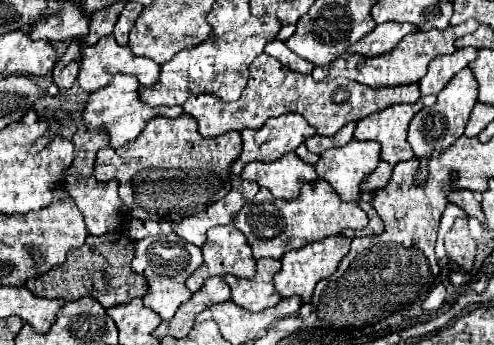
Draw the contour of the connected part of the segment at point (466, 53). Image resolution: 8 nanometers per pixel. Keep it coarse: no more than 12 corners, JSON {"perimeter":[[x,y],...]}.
{"perimeter":[[460,48],[428,64],[418,82],[422,96],[438,94],[456,72],[478,56]]}

